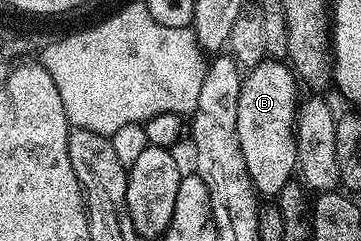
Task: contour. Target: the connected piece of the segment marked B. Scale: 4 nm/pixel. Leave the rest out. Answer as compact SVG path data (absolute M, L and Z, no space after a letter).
M264 58L256 68L250 69L243 76L241 99L237 101L237 138L241 142L241 155L245 157L245 170L249 170L249 178L255 191L264 197L267 195L267 198L278 197L279 191L286 184L292 183L297 172L295 117L301 103L299 90L301 91L301 88L295 73L281 60Z

